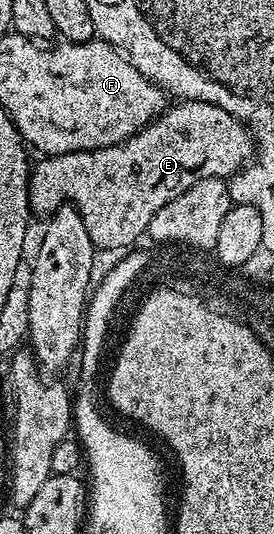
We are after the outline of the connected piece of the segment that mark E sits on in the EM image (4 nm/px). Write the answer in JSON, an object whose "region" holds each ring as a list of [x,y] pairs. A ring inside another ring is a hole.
{"region":[[[190,99],[188,101],[179,101],[173,109],[166,109],[149,124],[141,130],[138,135],[132,135],[130,139],[124,139],[122,143],[116,143],[110,147],[103,149],[95,149],[94,151],[76,151],[75,153],[67,153],[66,155],[51,155],[48,157],[41,157],[32,164],[29,173],[29,209],[34,216],[42,215],[48,217],[53,212],[58,211],[64,203],[72,203],[73,206],[79,209],[79,213],[83,217],[83,225],[87,225],[87,233],[91,233],[91,241],[94,248],[105,251],[117,251],[120,247],[122,249],[129,249],[137,242],[136,239],[140,235],[144,236],[149,230],[151,221],[155,217],[155,213],[159,213],[159,209],[163,209],[163,205],[167,205],[167,201],[171,201],[175,197],[179,197],[187,189],[191,189],[191,185],[195,185],[204,179],[224,179],[228,180],[230,177],[237,174],[254,158],[255,155],[255,136],[240,119],[237,119],[231,113],[227,113],[227,109],[219,109],[219,105],[214,103],[203,103],[199,99]]]}

